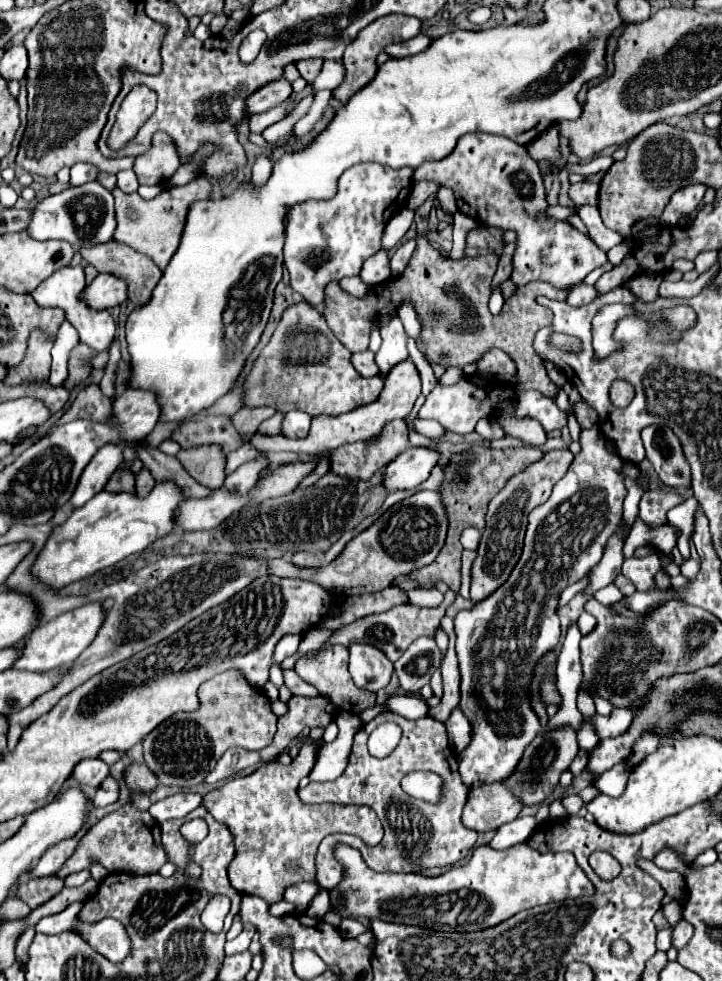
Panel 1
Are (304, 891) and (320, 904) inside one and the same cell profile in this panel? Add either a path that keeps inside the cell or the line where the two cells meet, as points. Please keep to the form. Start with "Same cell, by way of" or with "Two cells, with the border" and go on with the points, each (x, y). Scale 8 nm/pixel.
Two cells, with the border (305, 910), (307, 906), (309, 906), (309, 904), (312, 902), (312, 899), (321, 891), (321, 888)

